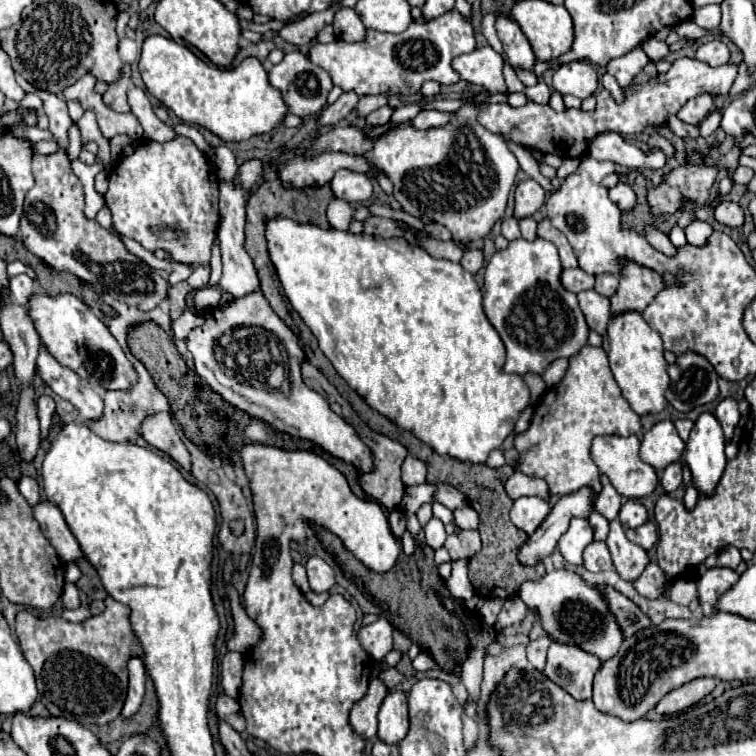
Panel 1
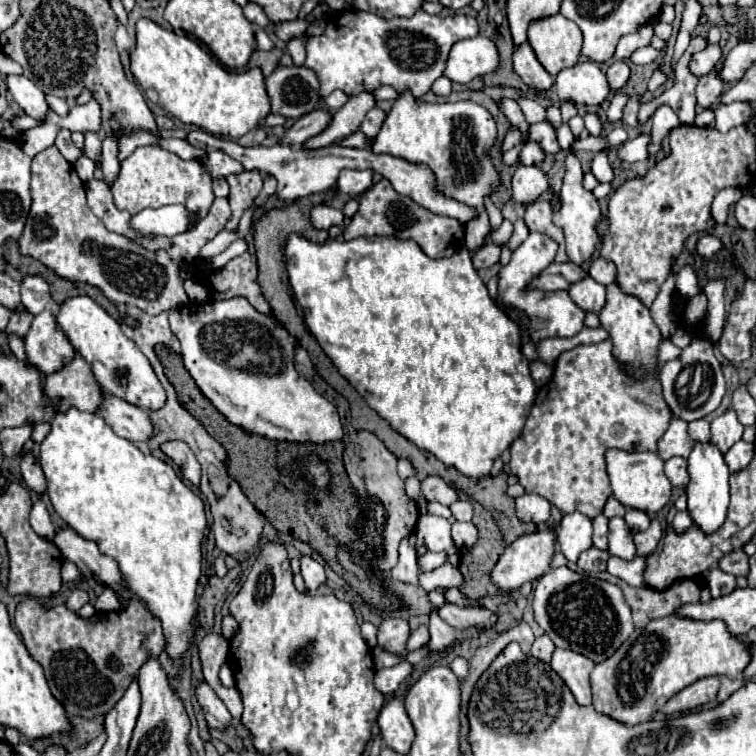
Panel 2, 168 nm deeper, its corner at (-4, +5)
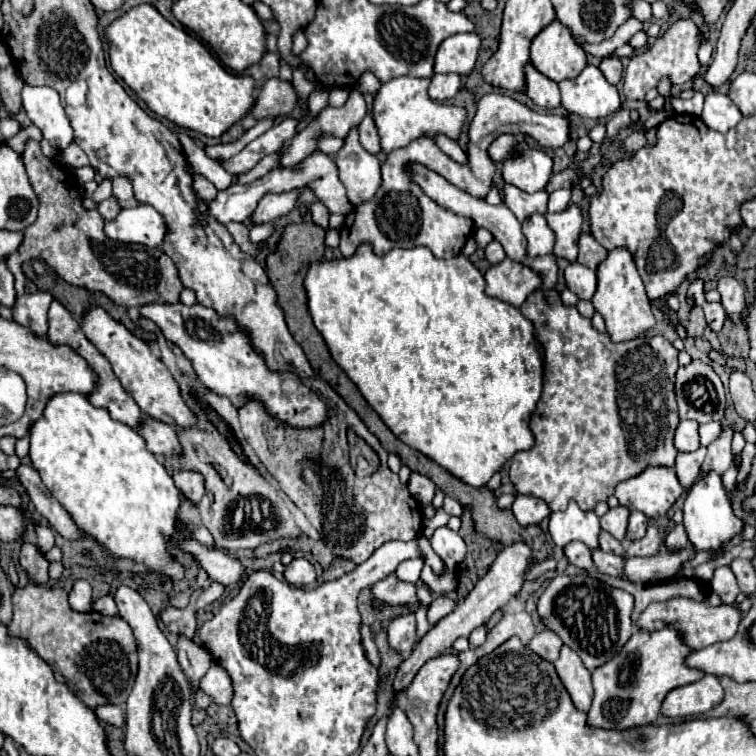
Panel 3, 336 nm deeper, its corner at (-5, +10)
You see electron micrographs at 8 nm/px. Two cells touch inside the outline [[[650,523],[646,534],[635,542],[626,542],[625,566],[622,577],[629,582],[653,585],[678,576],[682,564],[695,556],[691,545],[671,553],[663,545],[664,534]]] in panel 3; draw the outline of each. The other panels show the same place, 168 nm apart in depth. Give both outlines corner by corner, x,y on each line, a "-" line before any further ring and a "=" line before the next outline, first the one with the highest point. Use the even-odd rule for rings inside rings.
650,523
646,534
640,540
635,542
626,542
625,557
649,557
655,556
659,553
661,546
663,546
664,534
656,530
656,523
=
691,545
671,553
661,546
659,553
649,557
625,557
622,577
629,582
653,585
678,576
682,564
695,556

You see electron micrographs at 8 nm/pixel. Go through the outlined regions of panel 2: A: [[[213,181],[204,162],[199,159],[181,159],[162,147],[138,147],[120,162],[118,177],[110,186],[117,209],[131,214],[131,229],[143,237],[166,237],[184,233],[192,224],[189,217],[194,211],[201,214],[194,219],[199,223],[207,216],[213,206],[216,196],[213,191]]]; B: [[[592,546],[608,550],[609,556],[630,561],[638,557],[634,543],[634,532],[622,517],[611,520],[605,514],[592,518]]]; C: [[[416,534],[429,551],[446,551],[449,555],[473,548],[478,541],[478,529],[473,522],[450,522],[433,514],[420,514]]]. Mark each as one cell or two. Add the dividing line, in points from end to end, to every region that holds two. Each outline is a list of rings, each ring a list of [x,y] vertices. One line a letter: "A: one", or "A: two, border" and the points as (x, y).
A: two, border (192, 213), (182, 204), (173, 203), (157, 208), (143, 208), (131, 215)
B: two, border (609, 520), (607, 531), (608, 549)
C: two, border (452, 522), (450, 537), (456, 551)

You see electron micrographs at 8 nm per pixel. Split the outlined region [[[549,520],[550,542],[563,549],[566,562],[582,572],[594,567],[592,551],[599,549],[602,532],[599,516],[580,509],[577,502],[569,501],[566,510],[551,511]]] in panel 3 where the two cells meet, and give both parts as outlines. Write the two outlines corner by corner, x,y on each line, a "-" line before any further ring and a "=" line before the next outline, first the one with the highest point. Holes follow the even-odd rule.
569,501
566,510
551,511
548,533
552,545
564,549
569,542
580,541
589,550
599,549
599,535
602,532
599,516
593,511
584,511
577,502
=
580,541
569,542
563,549
566,562
573,564
573,567
582,572
589,571
594,567
592,551

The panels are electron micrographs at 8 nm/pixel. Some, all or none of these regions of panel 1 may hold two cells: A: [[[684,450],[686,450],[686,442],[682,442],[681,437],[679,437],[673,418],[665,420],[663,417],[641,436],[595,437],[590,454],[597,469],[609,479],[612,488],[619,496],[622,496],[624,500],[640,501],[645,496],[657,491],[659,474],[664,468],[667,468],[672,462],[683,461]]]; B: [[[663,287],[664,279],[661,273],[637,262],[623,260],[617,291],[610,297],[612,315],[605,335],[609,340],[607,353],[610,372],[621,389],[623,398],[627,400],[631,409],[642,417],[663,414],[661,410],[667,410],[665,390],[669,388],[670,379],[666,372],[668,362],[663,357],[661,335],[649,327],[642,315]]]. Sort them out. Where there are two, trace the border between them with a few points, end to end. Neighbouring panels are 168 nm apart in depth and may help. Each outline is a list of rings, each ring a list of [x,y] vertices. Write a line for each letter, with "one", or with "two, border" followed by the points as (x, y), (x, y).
A: two, border (641, 436), (639, 439), (639, 456), (659, 473)
B: two, border (641, 313), (627, 310), (612, 315)

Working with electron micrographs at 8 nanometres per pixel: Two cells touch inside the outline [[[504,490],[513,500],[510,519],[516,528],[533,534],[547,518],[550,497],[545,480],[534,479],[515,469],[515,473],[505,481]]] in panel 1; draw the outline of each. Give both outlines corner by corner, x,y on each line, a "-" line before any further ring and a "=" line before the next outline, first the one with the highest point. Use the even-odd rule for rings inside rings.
515,469
515,473
505,481
504,490
513,501
529,496
538,496
545,500
550,497
545,480
531,478
518,469
=
538,496
517,498
510,511
511,522
527,535
533,534
552,510
547,502

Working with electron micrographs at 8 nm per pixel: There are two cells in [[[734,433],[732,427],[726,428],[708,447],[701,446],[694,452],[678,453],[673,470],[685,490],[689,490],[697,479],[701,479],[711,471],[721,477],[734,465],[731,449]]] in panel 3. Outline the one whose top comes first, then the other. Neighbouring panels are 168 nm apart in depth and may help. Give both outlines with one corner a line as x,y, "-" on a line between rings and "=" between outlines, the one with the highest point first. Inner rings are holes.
731,427
721,432
715,442
711,442
707,447
707,454
702,463
699,479
709,474
711,471
716,472
720,477
734,465
731,449
731,442
735,430
=
701,446
698,450
689,453
678,453
675,458
676,477
680,481
680,485
689,490
691,486
699,479
699,472
701,471
702,463
707,454
707,447

